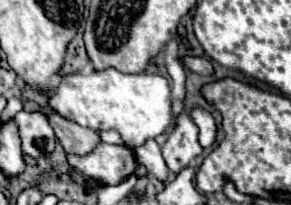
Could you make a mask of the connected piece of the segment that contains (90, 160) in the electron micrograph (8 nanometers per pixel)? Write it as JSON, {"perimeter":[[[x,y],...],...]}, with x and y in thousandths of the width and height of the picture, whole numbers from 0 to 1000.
{"perimeter":[[[351,698],[337,707],[309,756],[261,766],[234,756],[241,815],[261,815],[275,844],[289,844],[309,883],[296,893],[302,922],[316,922],[316,893],[351,902],[399,902],[467,824],[467,766],[447,727]]]}

